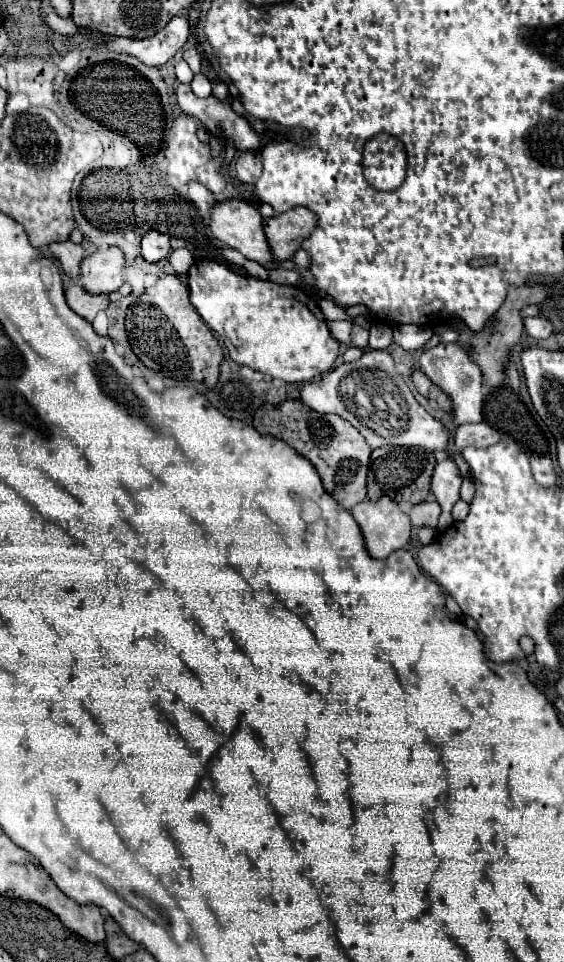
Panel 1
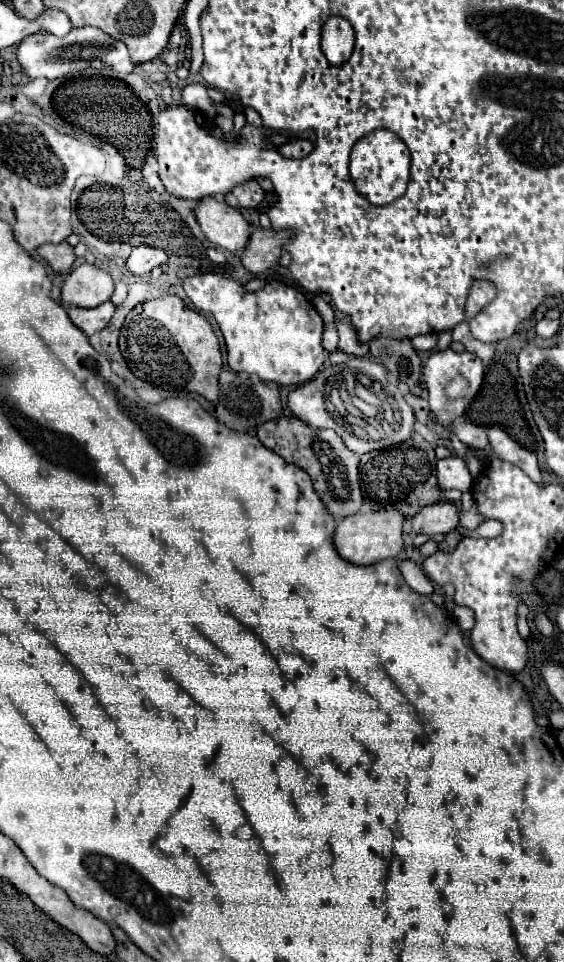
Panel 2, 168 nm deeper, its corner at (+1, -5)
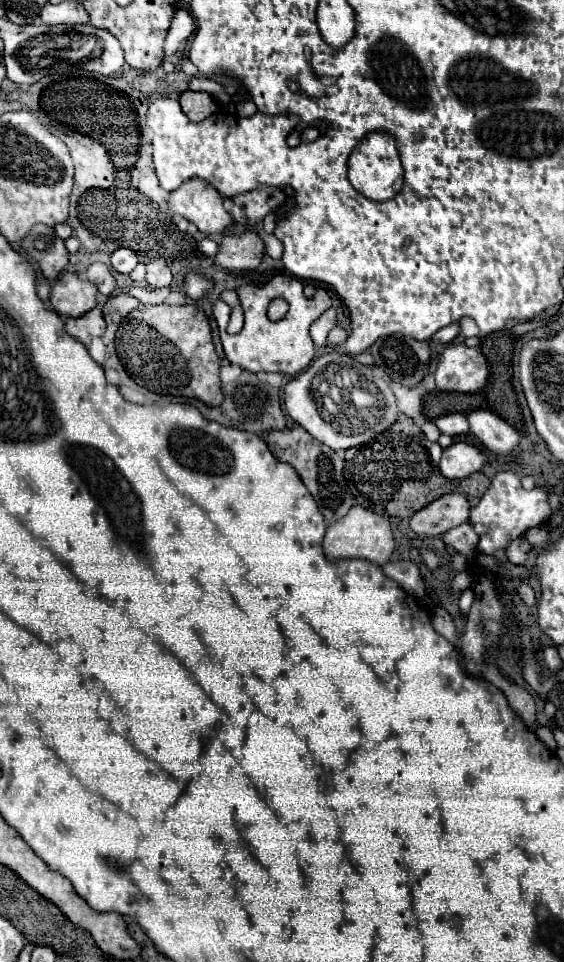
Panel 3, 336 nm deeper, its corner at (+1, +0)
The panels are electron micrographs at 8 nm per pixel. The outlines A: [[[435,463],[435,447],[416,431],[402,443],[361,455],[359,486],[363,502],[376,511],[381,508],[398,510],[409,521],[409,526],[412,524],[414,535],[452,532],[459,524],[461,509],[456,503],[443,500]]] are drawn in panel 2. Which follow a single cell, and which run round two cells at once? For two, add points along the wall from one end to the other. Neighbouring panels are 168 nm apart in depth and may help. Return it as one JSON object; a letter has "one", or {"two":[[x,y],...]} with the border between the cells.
{"A":{"two":[[442,499],[436,503],[425,505],[408,520]]}}

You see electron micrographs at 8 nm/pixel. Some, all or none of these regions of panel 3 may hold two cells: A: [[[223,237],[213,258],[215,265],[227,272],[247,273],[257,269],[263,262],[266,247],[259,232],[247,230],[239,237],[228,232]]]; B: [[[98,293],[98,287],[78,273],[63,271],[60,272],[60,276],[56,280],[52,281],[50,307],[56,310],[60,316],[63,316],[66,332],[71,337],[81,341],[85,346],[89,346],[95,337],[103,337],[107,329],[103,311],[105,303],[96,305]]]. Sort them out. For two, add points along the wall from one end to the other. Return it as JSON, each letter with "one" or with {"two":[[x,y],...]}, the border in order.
{"A":"one","B":{"two":[[96,306],[82,314],[68,316],[64,319]]}}

